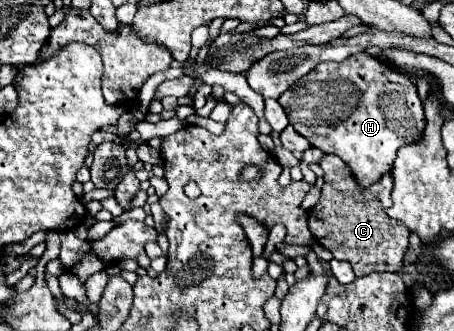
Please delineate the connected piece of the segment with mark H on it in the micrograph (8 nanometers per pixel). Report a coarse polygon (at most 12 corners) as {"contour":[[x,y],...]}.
{"contour":[[368,53],[278,101],[362,189],[426,127],[412,77]]}

